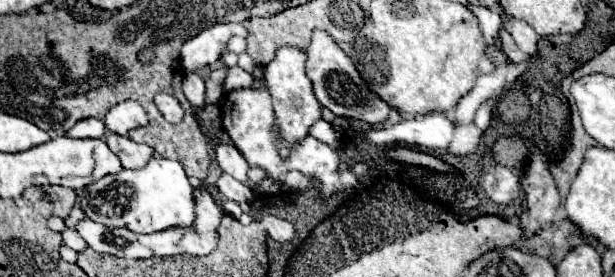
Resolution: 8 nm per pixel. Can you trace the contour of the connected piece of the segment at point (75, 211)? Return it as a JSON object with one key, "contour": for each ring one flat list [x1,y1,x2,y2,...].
{"contour":[[75,205,75,207,71,209,71,213,69,213,69,219,65,219,65,231,61,231,63,243,69,245,69,247,75,249,75,251,83,251,83,249,87,247,87,243,81,239,81,235,79,235,77,229,75,229,75,223,77,223,75,217,81,217,81,215,83,215,81,207]]}

